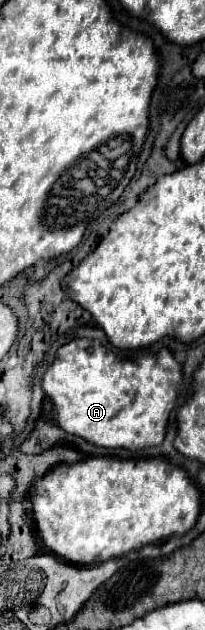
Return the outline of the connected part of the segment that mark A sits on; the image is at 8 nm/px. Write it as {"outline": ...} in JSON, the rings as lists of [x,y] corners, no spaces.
{"outline":[[[74,338],[58,348],[54,362],[42,376],[42,392],[52,406],[46,420],[100,448],[158,446],[182,384],[180,370],[168,348],[136,360],[122,360],[98,340]]]}

